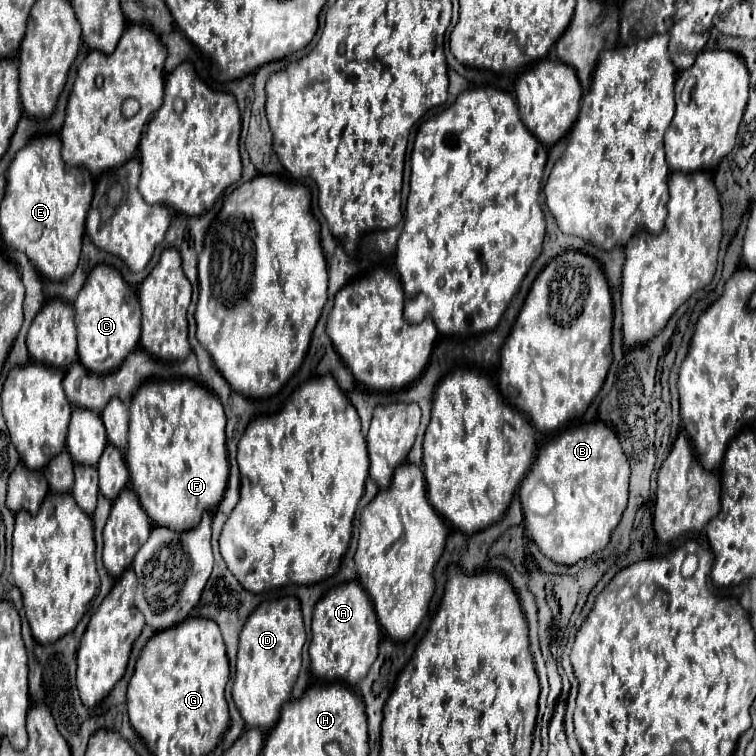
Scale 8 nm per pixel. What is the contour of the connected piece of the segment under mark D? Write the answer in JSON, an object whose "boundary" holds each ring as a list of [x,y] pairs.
{"boundary":[[[296,597],[264,601],[248,617],[240,635],[236,679],[232,687],[232,697],[246,721],[246,727],[258,725],[258,729],[268,731],[278,723],[282,705],[290,699],[302,665],[304,641],[304,621]]]}

